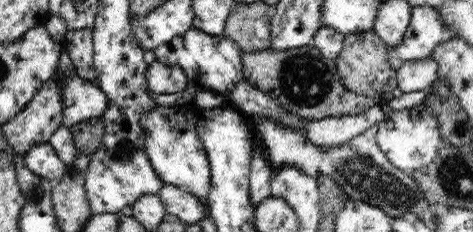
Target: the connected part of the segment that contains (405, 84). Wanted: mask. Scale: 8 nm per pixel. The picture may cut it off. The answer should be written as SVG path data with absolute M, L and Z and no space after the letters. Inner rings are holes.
M429 57L425 60L405 61L395 76L396 88L403 93L427 90L439 78L438 64Z

